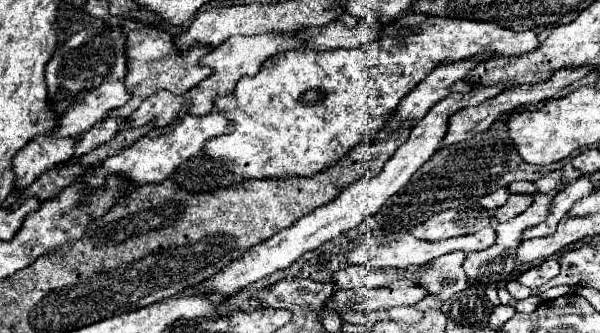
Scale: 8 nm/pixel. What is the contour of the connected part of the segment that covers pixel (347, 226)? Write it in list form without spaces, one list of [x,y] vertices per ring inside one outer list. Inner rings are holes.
[[[490,86],[490,88],[472,88],[470,92],[466,94],[448,94],[442,102],[438,102],[430,114],[426,114],[426,118],[422,118],[422,122],[418,122],[408,140],[394,152],[394,156],[384,164],[382,172],[374,178],[358,178],[354,180],[350,186],[342,188],[342,192],[332,200],[328,202],[326,206],[318,206],[318,210],[306,214],[306,218],[298,220],[294,226],[282,230],[280,234],[276,234],[274,238],[254,246],[248,254],[244,254],[244,258],[240,260],[234,260],[230,262],[220,274],[212,276],[210,280],[202,282],[196,290],[200,292],[218,292],[218,294],[224,294],[224,296],[232,296],[236,294],[238,290],[246,288],[248,284],[260,280],[260,278],[266,278],[270,274],[274,274],[276,270],[284,270],[288,268],[290,264],[294,264],[302,254],[310,252],[310,250],[316,250],[316,246],[322,246],[338,236],[342,236],[344,232],[360,226],[368,216],[376,214],[382,204],[392,196],[396,194],[402,186],[406,186],[406,182],[410,180],[410,176],[426,162],[430,160],[430,156],[440,148],[440,140],[444,138],[446,134],[446,128],[448,128],[448,118],[460,110],[460,108],[466,108],[466,106],[478,106],[490,98],[494,98],[498,92],[502,92],[504,86]]]

